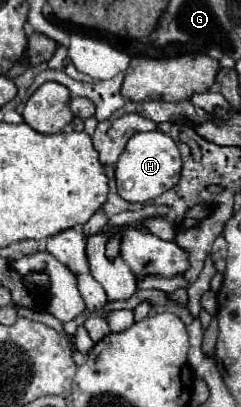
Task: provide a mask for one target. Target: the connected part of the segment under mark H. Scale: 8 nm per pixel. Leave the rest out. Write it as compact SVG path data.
M147 131L135 133L129 141L125 151L121 153L117 167L115 167L115 183L117 193L125 201L131 203L147 203L153 197L169 191L181 171L181 155L177 143L163 131Z

